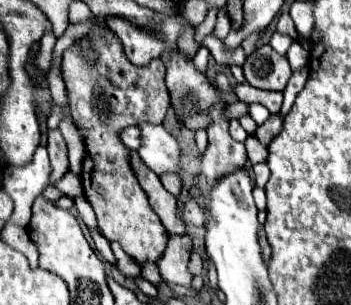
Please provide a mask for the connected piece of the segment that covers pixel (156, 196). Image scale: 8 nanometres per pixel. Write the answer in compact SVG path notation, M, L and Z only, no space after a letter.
M132 151L130 155L132 155L132 169L134 169L142 189L146 191L152 209L158 213L158 217L162 219L168 233L184 235L186 227L184 227L184 221L180 219L180 215L176 213L176 199L162 187L160 179L156 175L152 175L152 171L148 171L148 167L144 167L144 163L140 163L140 157L136 155L136 151Z

